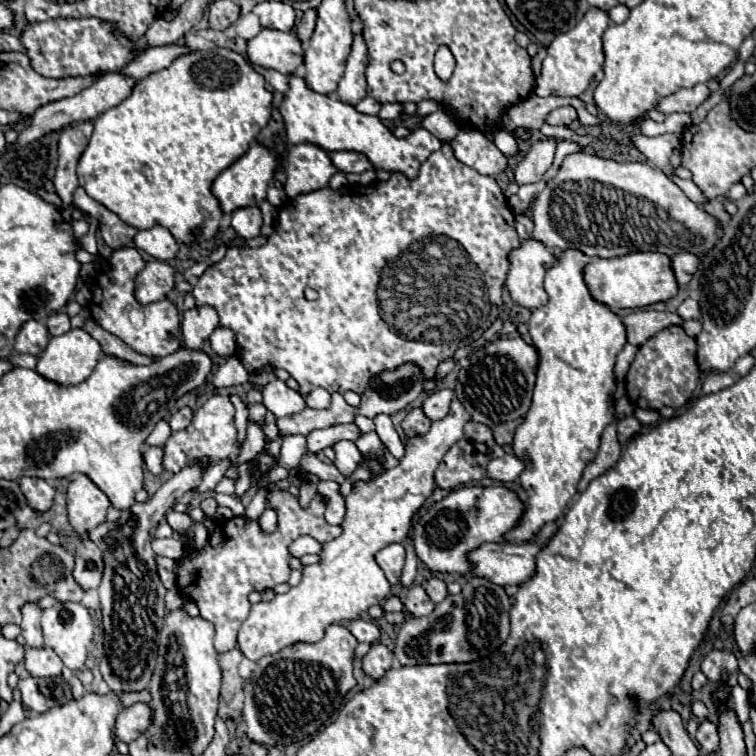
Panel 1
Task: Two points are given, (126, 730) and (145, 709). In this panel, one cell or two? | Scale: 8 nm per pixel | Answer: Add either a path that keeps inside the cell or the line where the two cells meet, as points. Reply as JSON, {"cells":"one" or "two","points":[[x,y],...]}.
{"cells":"one","points":[[132,717]]}

